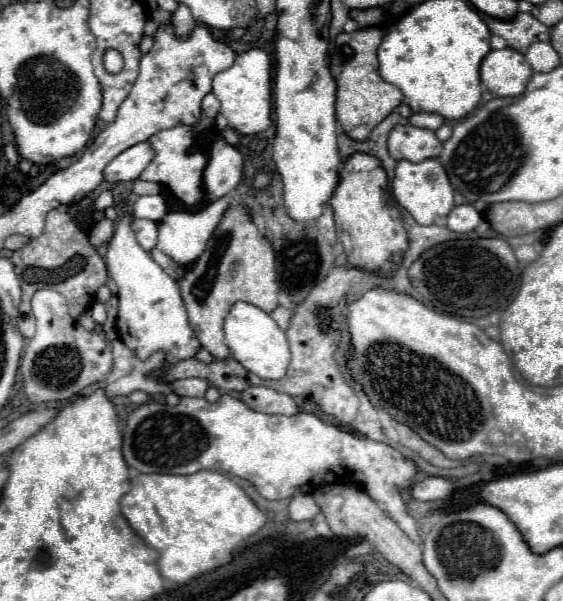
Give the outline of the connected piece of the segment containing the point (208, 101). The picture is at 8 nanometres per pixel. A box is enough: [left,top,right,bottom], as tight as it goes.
[202,93,220,119]

